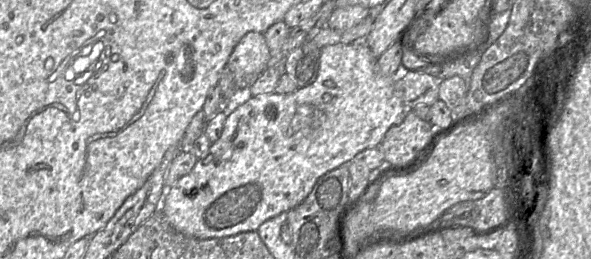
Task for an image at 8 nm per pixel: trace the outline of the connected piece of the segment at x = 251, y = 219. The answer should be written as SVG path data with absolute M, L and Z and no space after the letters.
M364 39L321 48L318 76L309 86L288 94L250 96L247 91L238 91L237 103L228 110L220 138L190 173L167 187L159 211L173 228L196 239L257 231L266 220L302 203L320 177L348 163L359 152L378 146L388 129L404 120L408 110L395 93L396 77L380 72L377 58Z

